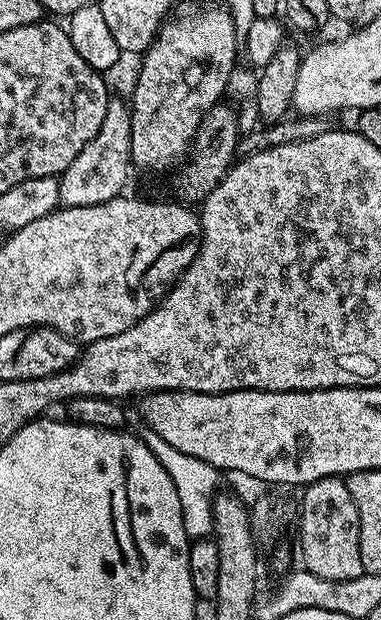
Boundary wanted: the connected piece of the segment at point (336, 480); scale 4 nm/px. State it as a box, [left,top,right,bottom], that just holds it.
[301,477,363,580]

